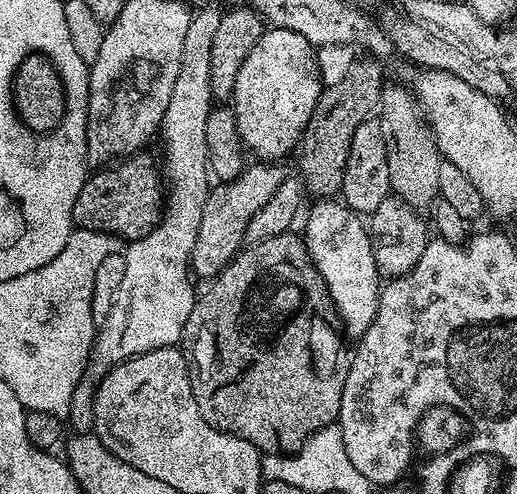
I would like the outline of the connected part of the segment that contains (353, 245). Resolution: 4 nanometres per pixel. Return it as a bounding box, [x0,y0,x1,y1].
[303,201,383,337]

